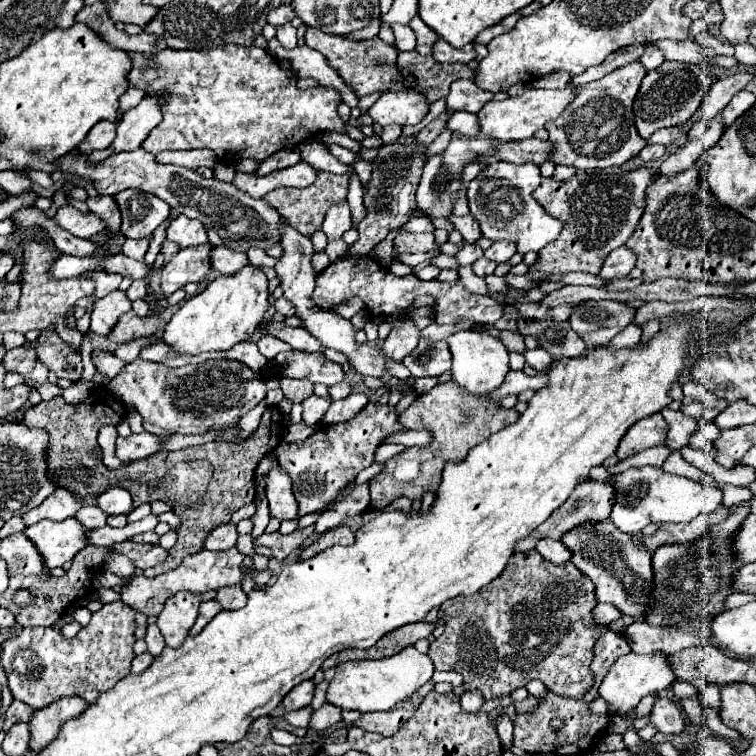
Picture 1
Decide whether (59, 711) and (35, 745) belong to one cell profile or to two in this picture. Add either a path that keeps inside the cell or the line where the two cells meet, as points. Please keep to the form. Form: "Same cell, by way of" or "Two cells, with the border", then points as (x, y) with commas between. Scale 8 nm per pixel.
Same cell, by way of (52, 727)

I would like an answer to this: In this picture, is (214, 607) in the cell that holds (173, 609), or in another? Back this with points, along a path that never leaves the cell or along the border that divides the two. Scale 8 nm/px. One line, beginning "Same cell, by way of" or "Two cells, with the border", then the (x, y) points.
Two cells, with the border (189, 635), (190, 628), (192, 628), (194, 622), (196, 622), (197, 620), (200, 604), (202, 604), (202, 602), (209, 602), (210, 600), (215, 599)

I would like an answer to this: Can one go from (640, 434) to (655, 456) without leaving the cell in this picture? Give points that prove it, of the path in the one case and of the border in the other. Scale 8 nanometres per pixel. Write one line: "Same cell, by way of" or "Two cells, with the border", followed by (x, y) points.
Two cells, with the border (619, 461), (622, 461), (630, 456), (634, 456), (634, 454), (646, 450), (648, 448), (665, 445)

